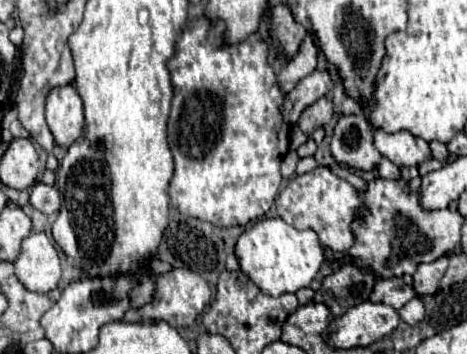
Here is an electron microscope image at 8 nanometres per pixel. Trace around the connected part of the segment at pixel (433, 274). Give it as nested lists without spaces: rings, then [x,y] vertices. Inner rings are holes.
[[[440,258],[438,262],[432,264],[422,264],[418,266],[414,274],[414,292],[418,298],[422,296],[434,296],[440,290],[440,280],[448,268],[448,258]]]

